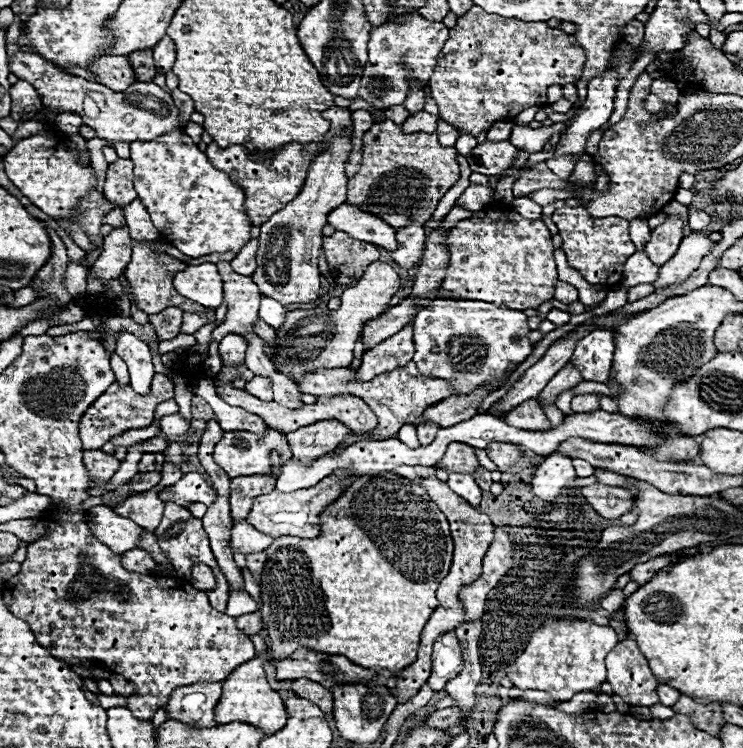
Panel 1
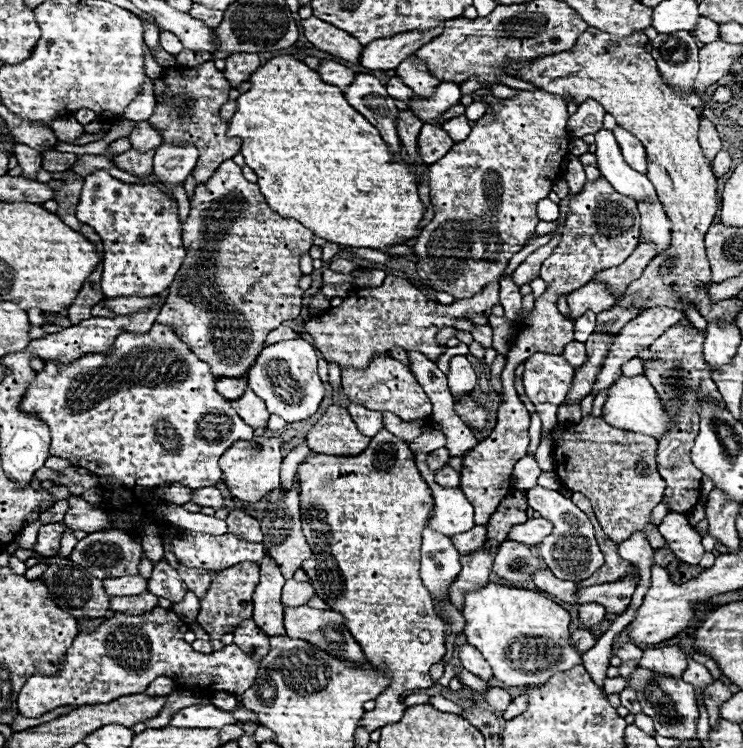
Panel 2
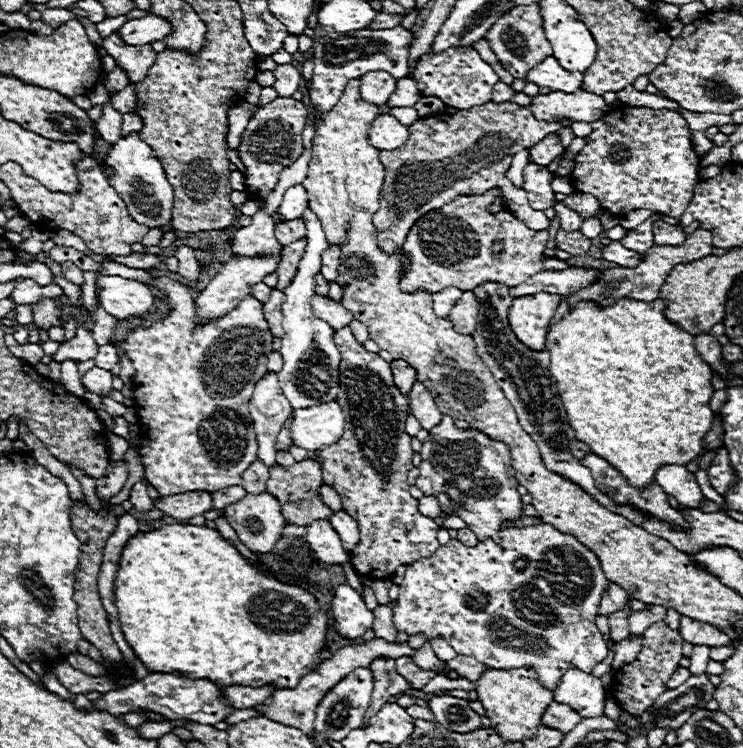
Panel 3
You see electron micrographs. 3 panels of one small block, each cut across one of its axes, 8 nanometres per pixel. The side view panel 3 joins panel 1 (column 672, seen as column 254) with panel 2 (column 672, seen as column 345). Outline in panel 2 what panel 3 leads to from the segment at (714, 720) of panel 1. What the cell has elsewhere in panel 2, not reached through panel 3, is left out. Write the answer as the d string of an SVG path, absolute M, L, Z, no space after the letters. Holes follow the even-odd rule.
M676 646L670 648L648 648L644 650L642 660L638 662L640 668L646 668L650 672L658 672L662 676L676 676L680 678L682 672L688 666L688 660L684 652Z

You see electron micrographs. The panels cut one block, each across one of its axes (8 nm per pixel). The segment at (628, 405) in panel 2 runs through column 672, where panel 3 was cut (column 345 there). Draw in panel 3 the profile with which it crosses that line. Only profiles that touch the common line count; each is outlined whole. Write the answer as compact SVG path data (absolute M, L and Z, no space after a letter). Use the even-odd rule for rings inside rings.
M328 402L292 412L292 444L304 450L320 450L340 440L344 434L344 416L338 402Z

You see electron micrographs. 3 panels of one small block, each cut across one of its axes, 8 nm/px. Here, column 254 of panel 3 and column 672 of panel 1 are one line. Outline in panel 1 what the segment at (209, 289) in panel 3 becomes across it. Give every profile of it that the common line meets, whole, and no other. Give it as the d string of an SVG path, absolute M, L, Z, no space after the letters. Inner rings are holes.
M692 232L686 236L678 248L678 252L660 266L660 278L654 282L656 288L664 288L666 284L678 284L686 280L702 262L704 256L708 256L714 248L714 242L704 232Z

